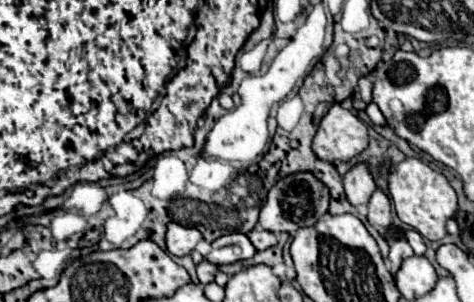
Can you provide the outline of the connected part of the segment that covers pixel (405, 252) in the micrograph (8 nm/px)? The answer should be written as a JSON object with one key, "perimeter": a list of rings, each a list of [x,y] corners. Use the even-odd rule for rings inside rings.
{"perimeter":[[[392,239],[390,241],[390,261],[392,261],[392,273],[396,273],[398,271],[398,265],[400,265],[400,261],[404,259],[404,257],[410,257],[410,255],[414,255],[414,251],[412,251],[412,247],[410,247],[410,243],[406,241],[406,239]]]}

